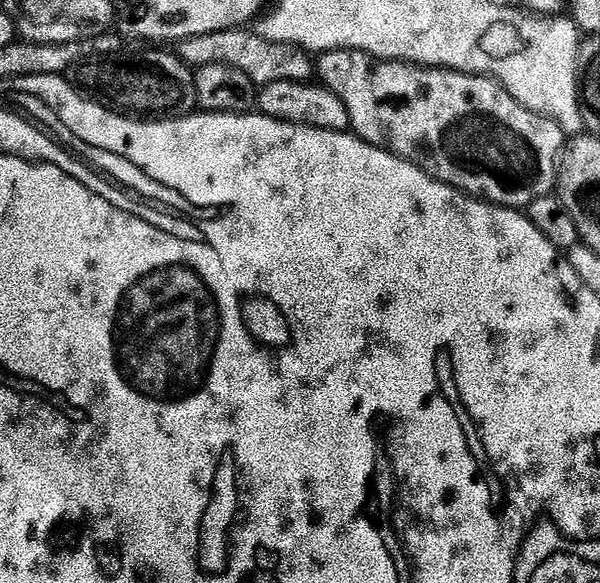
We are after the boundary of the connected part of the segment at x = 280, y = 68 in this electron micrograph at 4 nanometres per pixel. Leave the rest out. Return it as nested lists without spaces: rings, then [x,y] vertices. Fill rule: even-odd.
[[[250,29],[215,31],[181,39],[178,44],[179,58],[192,69],[206,65],[226,65],[230,69],[238,69],[238,73],[246,76],[257,88],[270,85],[274,81],[307,83],[313,78],[314,59],[309,52],[289,43],[271,43],[255,30],[248,30]]]

